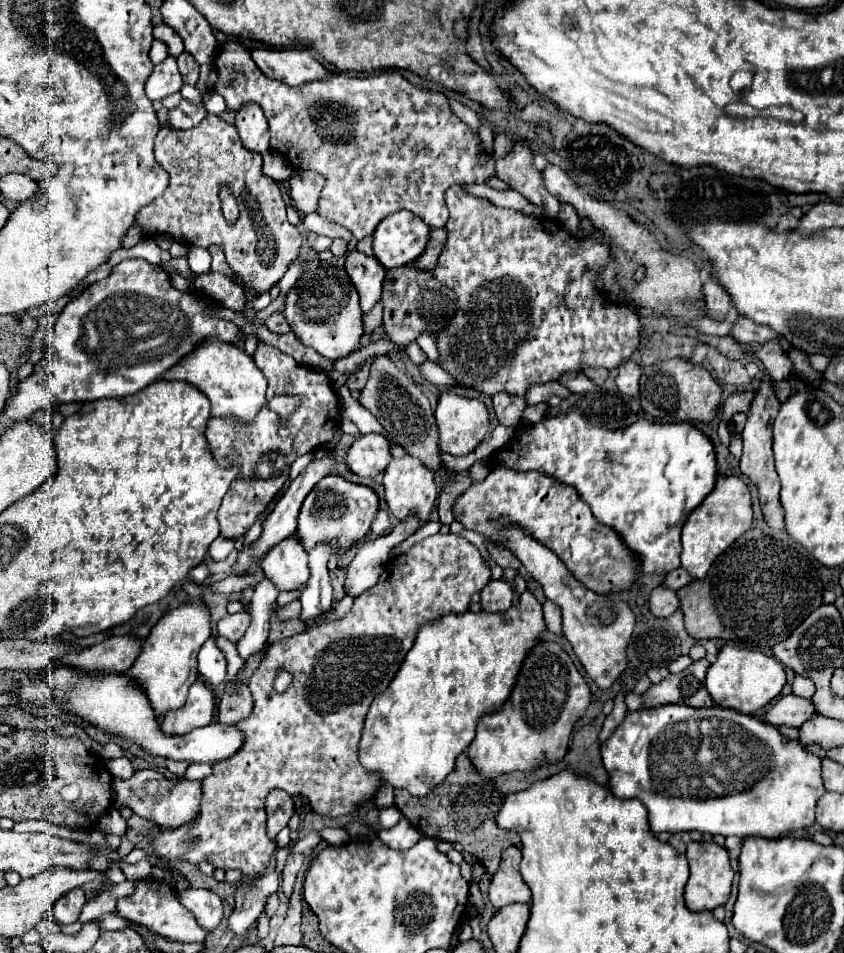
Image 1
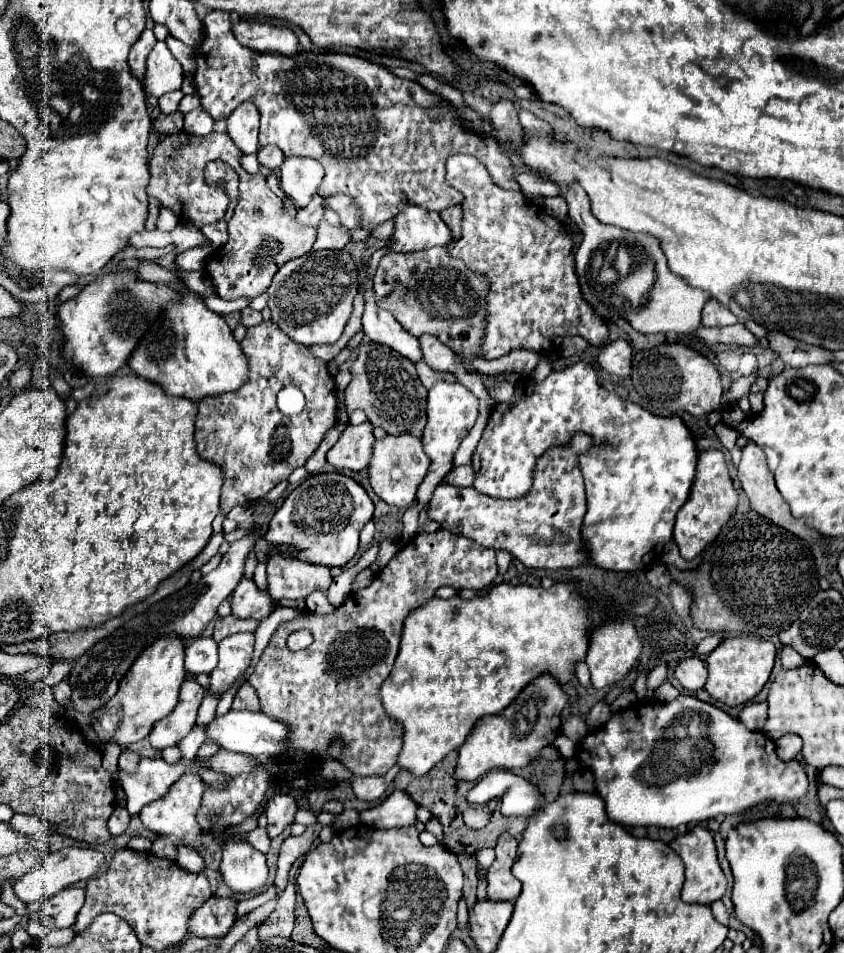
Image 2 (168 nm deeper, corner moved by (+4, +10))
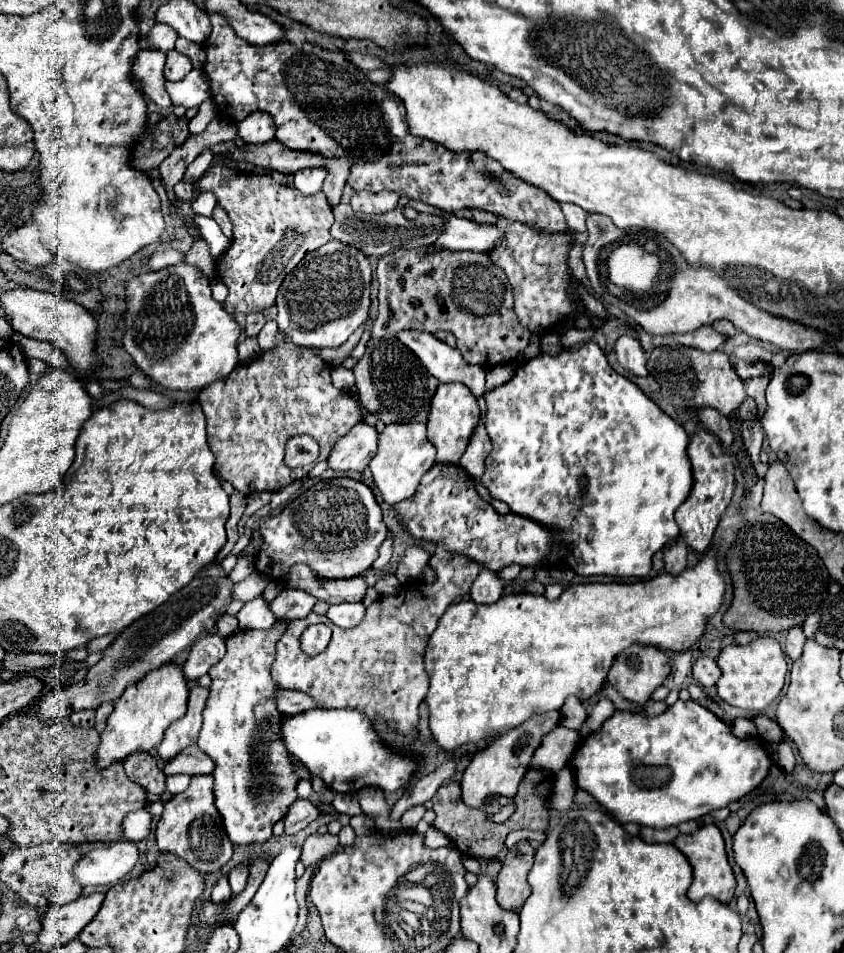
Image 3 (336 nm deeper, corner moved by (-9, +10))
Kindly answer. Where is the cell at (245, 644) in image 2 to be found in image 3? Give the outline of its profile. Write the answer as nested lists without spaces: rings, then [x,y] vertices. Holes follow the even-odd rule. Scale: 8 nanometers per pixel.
[[[277,620],[271,630],[235,632],[227,638],[227,654],[209,672],[213,684],[197,746],[215,762],[215,806],[223,818],[227,836],[245,850],[247,844],[267,842],[273,824],[297,800],[297,760],[287,756],[287,748],[279,740],[283,712],[275,704],[275,692],[281,688],[271,678],[275,648],[283,630],[287,630],[287,620]]]

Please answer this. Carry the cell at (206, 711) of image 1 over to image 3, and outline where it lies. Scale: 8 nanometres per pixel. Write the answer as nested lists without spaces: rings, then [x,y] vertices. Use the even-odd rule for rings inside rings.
[[[201,686],[191,688],[189,704],[187,704],[187,714],[167,728],[165,738],[163,738],[163,742],[157,748],[157,754],[159,754],[161,760],[169,762],[183,748],[187,748],[187,746],[197,742],[199,730],[201,730],[201,712],[205,708],[207,694],[209,694],[207,688],[201,688]]]

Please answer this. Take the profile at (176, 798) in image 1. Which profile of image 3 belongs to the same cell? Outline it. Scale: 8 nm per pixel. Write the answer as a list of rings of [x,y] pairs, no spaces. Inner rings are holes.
[[[193,776],[189,788],[173,796],[165,804],[165,812],[157,824],[157,846],[163,852],[175,854],[177,858],[191,864],[201,874],[217,872],[233,856],[231,840],[223,832],[223,820],[213,804],[213,776]]]

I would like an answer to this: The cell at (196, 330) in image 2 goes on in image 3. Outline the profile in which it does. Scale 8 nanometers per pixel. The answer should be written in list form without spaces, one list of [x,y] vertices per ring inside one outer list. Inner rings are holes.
[[[187,262],[131,278],[125,290],[123,318],[123,348],[133,356],[135,364],[147,376],[151,376],[157,384],[161,384],[167,390],[199,392],[215,380],[223,380],[225,376],[229,376],[237,366],[237,338],[241,330],[233,316],[229,316],[223,310],[223,306],[217,300],[213,300],[209,280],[201,274],[199,268]]]

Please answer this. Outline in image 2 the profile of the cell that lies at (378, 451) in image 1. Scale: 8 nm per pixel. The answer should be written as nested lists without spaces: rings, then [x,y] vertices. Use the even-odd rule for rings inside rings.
[[[366,420],[358,426],[346,426],[340,440],[328,452],[328,462],[336,468],[364,470],[370,464],[370,452],[374,448],[374,426]]]

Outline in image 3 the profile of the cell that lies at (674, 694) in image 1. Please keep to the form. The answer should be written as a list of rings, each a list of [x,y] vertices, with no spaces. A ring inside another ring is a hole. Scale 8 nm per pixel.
[[[699,658],[693,664],[693,678],[701,684],[701,686],[715,686],[717,680],[721,678],[721,668],[717,666],[717,662],[713,658]]]

